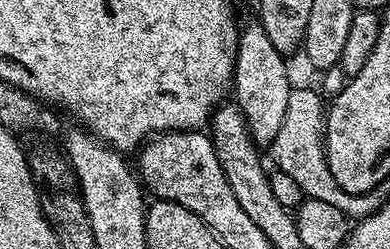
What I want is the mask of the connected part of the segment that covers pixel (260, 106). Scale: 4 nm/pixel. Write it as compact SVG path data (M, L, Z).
M256 21L243 26L238 32L238 52L234 62L233 94L236 96L242 116L246 118L248 129L259 148L269 148L288 108L288 97L292 88L287 60L272 46L268 33Z

